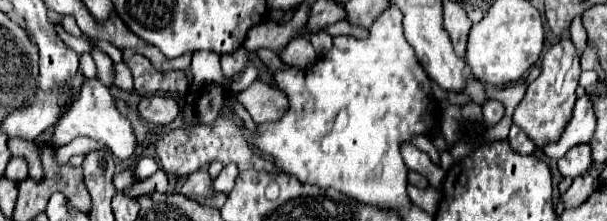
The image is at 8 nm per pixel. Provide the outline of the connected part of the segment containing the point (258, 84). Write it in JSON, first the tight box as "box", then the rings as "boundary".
{"box":[237,81,287,123],"boundary":[[[253,81],[253,85],[249,89],[245,89],[243,93],[237,95],[237,101],[249,111],[249,115],[253,117],[253,121],[265,123],[265,121],[279,121],[281,115],[287,111],[287,97],[271,87],[269,83],[263,81]]]}

